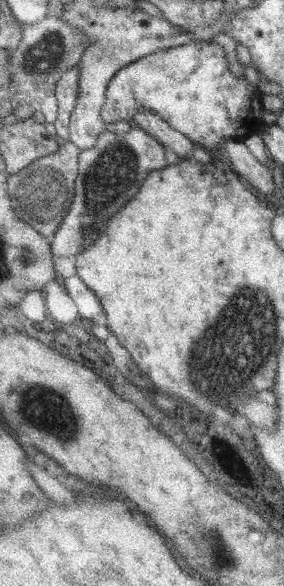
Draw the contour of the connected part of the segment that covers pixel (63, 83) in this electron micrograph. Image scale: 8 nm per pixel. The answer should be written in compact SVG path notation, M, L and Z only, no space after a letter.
M76 66L63 72L54 86L55 100L58 104L58 114L53 122L56 136L63 142L68 140L69 117L73 111L76 99L76 80L79 69Z

